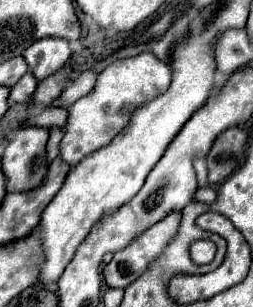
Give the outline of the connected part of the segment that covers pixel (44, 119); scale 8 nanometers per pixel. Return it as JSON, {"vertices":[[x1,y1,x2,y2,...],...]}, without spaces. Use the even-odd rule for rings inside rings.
{"vertices":[[44,109,44,113,30,117,26,123,28,125,40,125,40,127,64,127,66,125,66,115,68,111,64,109]]}

